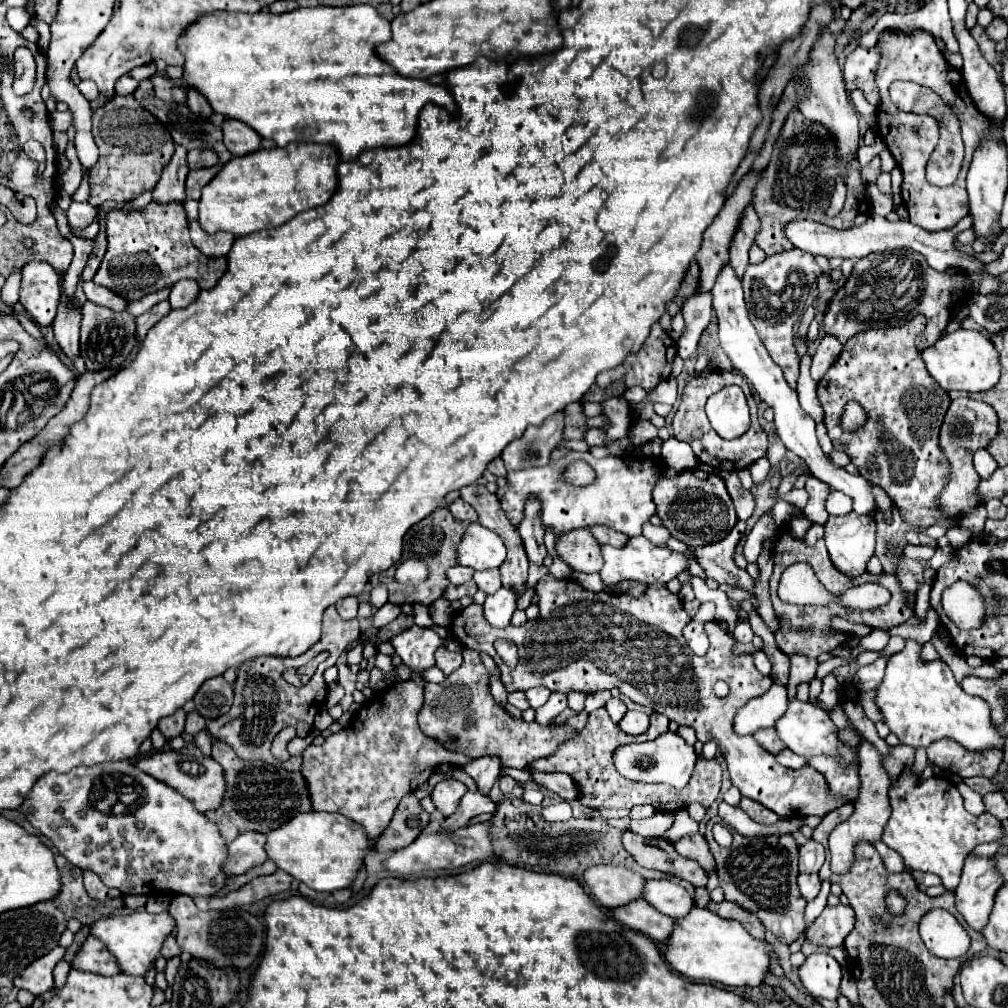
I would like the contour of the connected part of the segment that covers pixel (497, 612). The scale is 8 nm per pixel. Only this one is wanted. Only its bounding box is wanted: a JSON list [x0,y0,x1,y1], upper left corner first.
[484,588,516,628]

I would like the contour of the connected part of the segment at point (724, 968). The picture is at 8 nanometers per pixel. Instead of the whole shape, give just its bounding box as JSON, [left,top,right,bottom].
[664,906,770,986]

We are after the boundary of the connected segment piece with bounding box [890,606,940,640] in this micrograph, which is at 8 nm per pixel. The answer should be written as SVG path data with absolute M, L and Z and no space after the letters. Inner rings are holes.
M930 606L926 618L912 616L906 624L900 624L900 626L890 628L890 634L898 634L898 636L902 636L902 638L914 638L914 640L930 640L930 638L936 634L938 628L940 628L938 614L936 614L936 610Z

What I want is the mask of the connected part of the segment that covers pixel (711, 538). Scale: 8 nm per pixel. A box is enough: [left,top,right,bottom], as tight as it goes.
[654,470,736,546]

